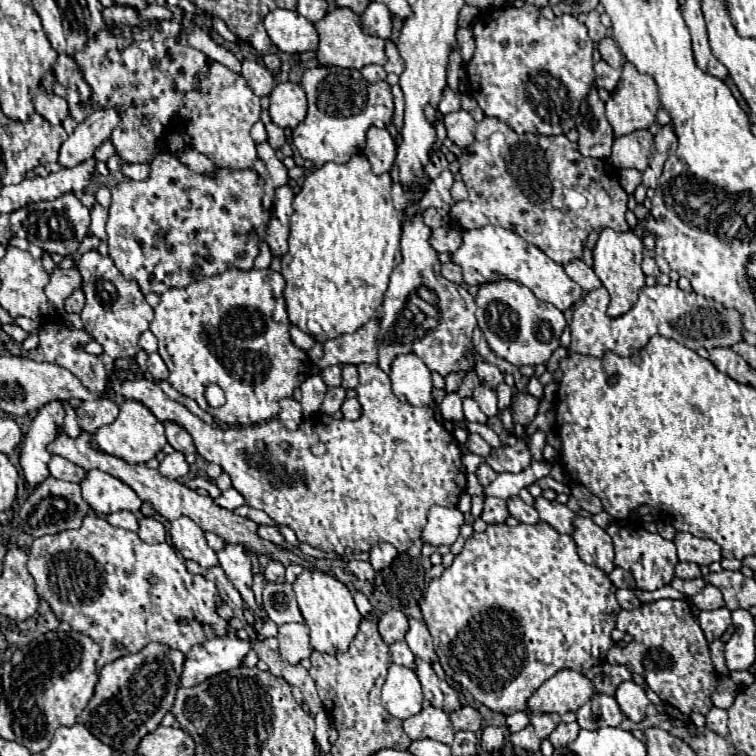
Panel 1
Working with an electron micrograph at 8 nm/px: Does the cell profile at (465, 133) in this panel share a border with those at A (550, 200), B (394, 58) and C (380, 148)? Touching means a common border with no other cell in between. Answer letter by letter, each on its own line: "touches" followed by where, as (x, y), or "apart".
A: touches (474, 137)
B: apart
C: apart

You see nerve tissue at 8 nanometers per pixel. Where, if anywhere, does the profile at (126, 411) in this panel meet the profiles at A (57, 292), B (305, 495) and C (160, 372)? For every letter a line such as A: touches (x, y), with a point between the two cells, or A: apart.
A: apart
B: touches (146, 407)
C: apart

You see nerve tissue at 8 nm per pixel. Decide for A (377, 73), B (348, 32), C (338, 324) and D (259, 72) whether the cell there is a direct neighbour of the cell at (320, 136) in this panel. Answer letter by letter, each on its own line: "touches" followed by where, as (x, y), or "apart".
A: touches (370, 81)
B: touches (339, 66)
C: touches (340, 163)
D: apart

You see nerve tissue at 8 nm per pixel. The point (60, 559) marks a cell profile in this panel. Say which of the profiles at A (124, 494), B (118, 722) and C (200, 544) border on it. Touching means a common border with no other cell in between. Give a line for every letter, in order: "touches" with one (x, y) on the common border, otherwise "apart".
A: touches (97, 512)
B: touches (143, 648)
C: touches (176, 550)

